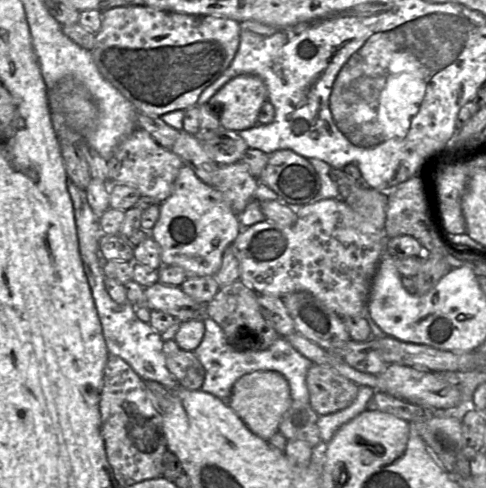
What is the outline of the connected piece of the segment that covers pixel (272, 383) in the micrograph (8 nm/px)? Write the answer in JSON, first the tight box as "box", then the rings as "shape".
{"box":[228,370,292,442],"shape":[[[260,370],[248,373],[234,383],[228,404],[254,434],[269,442],[279,431],[292,401],[289,383],[281,373]]]}

